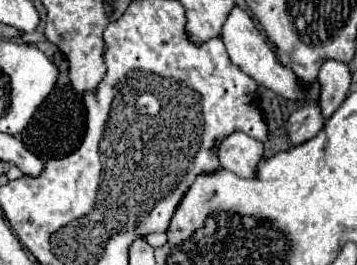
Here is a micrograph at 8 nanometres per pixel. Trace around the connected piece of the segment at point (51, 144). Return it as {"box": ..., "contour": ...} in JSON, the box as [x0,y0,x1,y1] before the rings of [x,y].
{"box":[21,51,87,161],"contour":[[[57,51],[53,55],[53,61],[59,67],[59,79],[57,79],[55,91],[41,105],[41,111],[43,111],[43,117],[45,117],[43,121],[45,123],[29,123],[27,129],[21,133],[25,147],[31,153],[35,153],[39,159],[43,159],[43,161],[57,159],[57,157],[67,157],[69,153],[73,153],[81,145],[81,139],[83,139],[85,127],[87,127],[83,97],[77,91],[73,91],[73,87],[69,85],[69,75],[67,75],[69,65],[67,65],[65,55],[61,51]]]}

